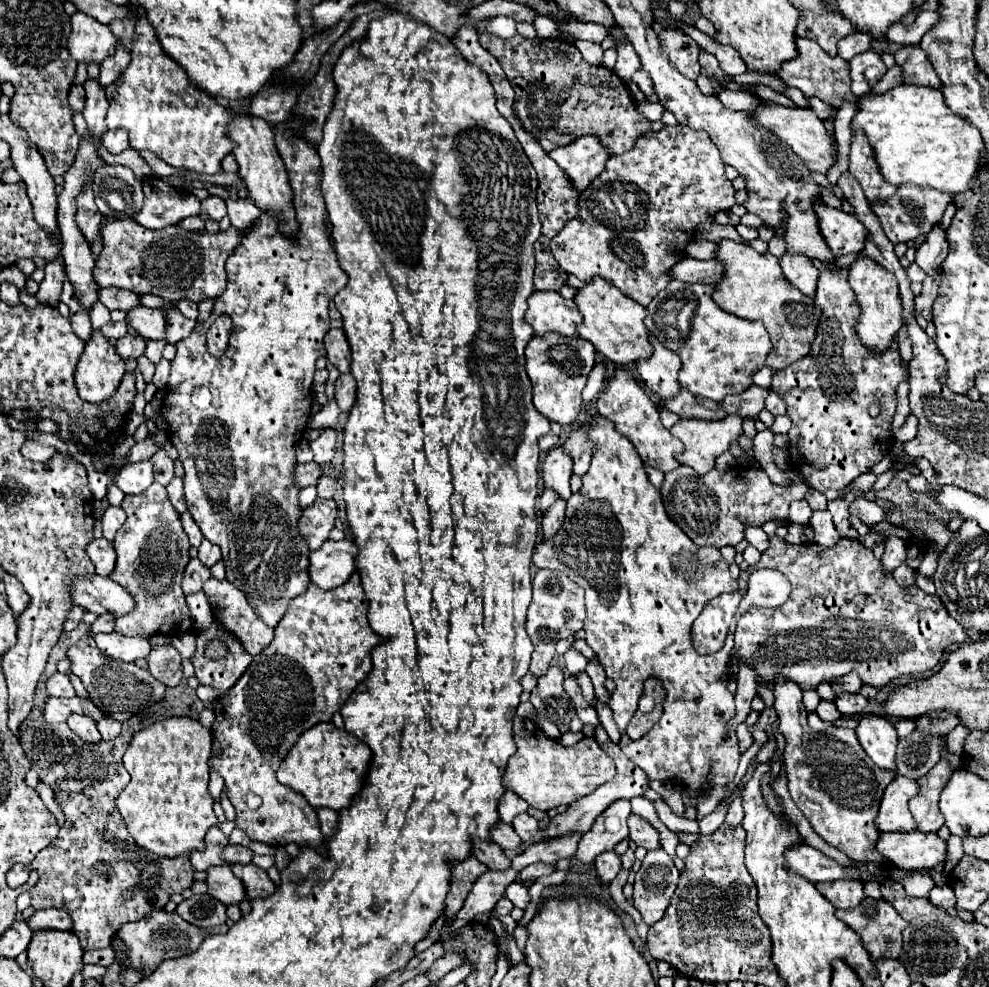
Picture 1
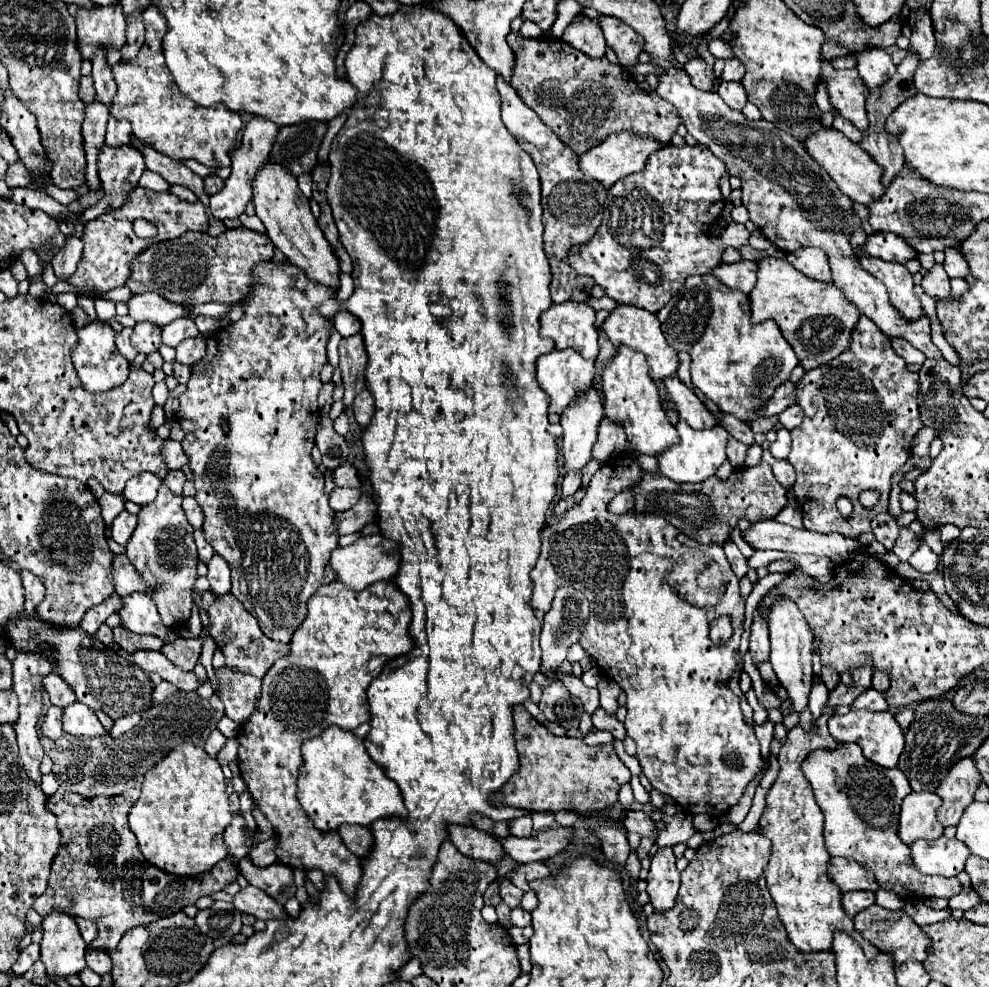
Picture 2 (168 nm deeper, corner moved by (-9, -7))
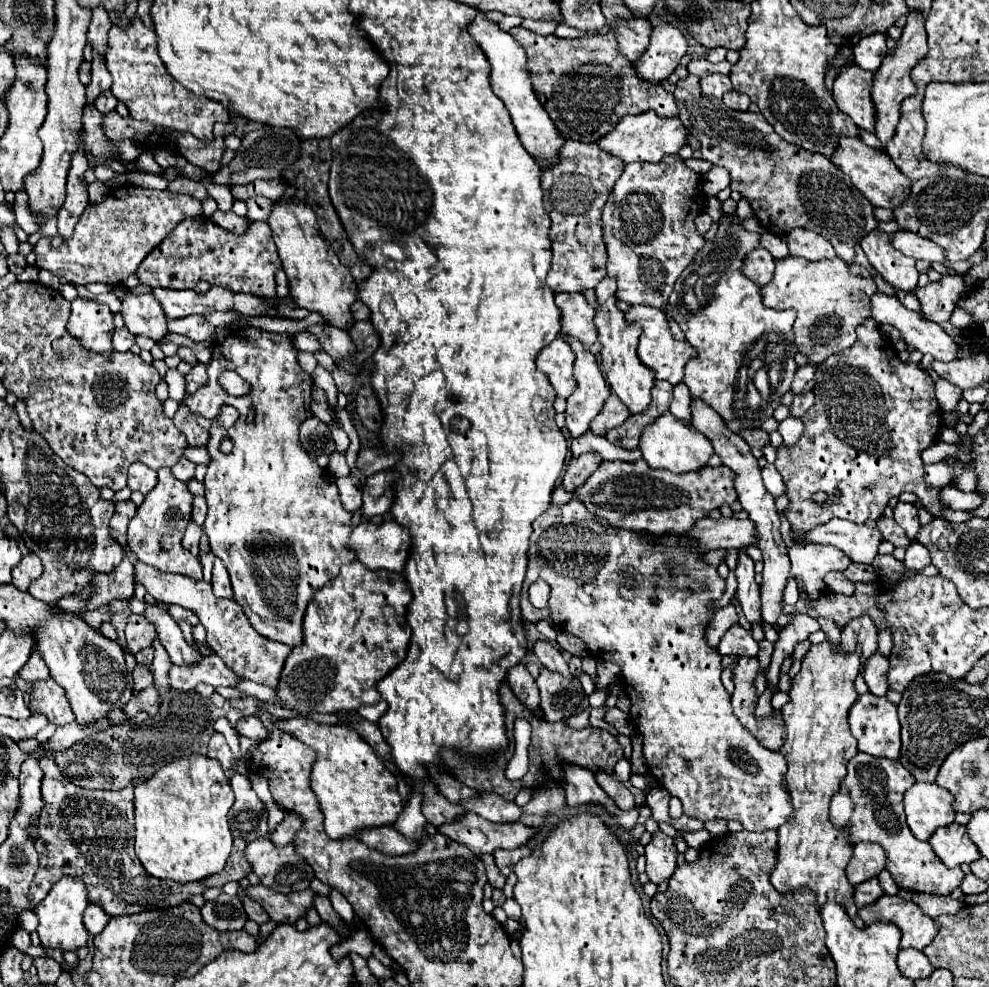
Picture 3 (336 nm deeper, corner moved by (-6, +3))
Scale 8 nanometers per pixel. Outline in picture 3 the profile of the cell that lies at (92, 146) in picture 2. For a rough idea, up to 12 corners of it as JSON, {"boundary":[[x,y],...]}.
{"boundary":[[98,53],[92,59],[92,81],[86,101],[92,105],[100,93],[110,89],[112,77]]}

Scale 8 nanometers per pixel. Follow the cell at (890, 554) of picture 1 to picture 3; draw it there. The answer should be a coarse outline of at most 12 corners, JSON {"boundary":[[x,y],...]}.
{"boundary":[[912,503],[894,507],[894,521],[910,541],[920,529],[918,507]]}

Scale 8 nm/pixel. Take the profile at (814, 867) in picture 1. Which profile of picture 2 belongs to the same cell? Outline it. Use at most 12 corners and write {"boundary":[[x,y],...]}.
{"boundary":[[833,857],[831,879],[843,893],[879,889],[855,859]]}

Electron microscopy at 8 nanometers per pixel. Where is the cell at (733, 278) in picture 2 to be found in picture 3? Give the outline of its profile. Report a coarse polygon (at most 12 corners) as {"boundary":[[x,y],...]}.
{"boundary":[[758,247],[746,255],[742,273],[766,285],[774,275],[774,257]]}

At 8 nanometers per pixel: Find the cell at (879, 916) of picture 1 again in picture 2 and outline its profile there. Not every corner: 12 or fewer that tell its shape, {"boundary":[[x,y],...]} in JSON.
{"boundary":[[875,905],[855,915],[879,951],[925,961],[931,939],[903,909]]}

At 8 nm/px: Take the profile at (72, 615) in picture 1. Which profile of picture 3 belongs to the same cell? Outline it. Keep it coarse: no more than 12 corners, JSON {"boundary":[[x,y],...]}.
{"boundary":[[124,557],[112,573],[94,577],[86,611],[132,595],[132,563]]}

